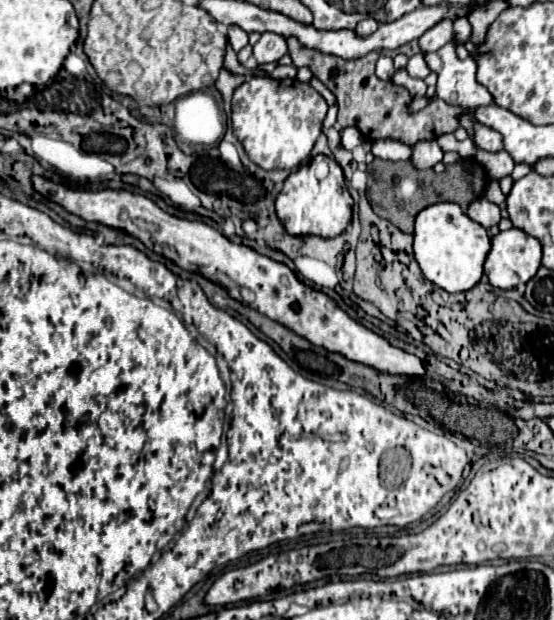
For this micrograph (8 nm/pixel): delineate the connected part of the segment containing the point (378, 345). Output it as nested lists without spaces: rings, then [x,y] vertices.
[[[34,175],[32,185],[46,199],[60,203],[70,213],[86,219],[98,221],[114,229],[124,229],[132,237],[140,239],[154,253],[172,259],[178,267],[186,271],[202,273],[206,279],[222,285],[234,299],[248,303],[252,309],[262,315],[282,323],[292,329],[300,337],[308,339],[316,347],[324,347],[326,351],[340,353],[350,361],[368,365],[378,373],[402,375],[402,377],[424,377],[426,367],[416,357],[394,345],[390,345],[384,337],[356,323],[348,313],[344,313],[334,299],[324,295],[322,291],[314,291],[306,287],[284,263],[272,261],[266,255],[260,255],[248,245],[232,243],[222,233],[212,229],[202,221],[178,219],[160,211],[160,207],[147,197],[124,191],[124,189],[102,189],[102,191],[76,191],[68,189],[62,183],[48,181],[44,177]]]

